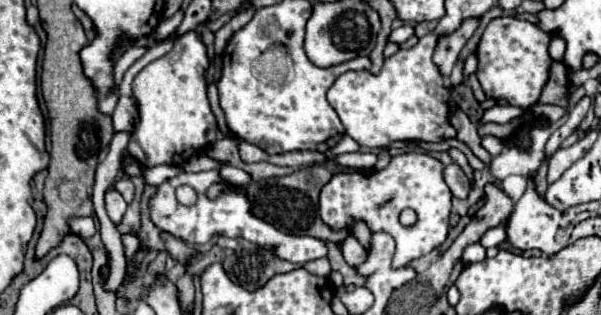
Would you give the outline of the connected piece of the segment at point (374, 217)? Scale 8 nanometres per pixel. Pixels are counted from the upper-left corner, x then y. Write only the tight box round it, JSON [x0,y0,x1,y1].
[320,151,452,269]

